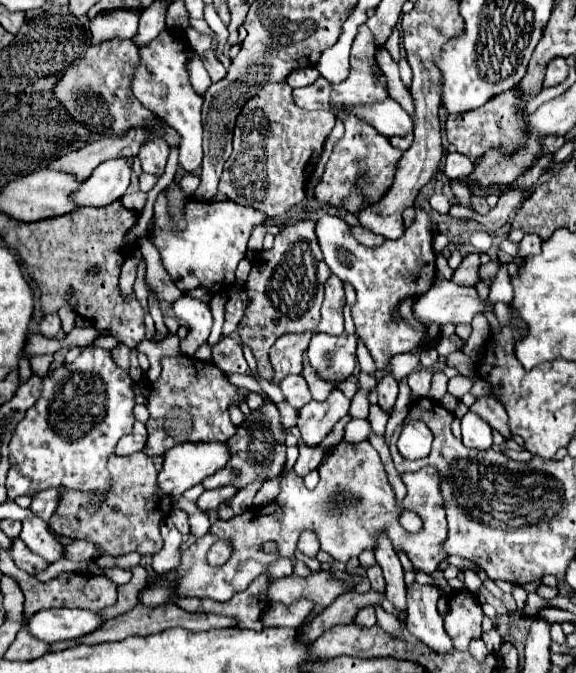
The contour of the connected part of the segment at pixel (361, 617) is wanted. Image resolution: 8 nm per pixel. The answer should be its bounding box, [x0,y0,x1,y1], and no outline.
[355,609,377,627]

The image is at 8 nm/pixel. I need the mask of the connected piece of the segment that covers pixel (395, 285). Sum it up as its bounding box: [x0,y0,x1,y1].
[317,207,439,371]

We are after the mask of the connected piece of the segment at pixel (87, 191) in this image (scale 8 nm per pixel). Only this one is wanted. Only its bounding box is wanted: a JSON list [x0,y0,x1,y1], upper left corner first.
[73,159,131,207]

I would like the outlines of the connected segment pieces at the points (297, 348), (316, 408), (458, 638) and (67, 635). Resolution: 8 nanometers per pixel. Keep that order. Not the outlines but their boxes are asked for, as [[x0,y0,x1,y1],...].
[[271,333,311,385],[297,389,351,447],[443,589,483,651],[27,609,101,643]]

